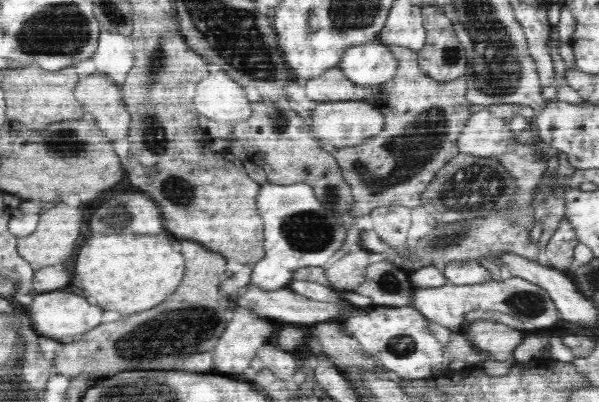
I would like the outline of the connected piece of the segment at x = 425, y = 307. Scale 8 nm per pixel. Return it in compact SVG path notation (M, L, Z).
M513 276L507 280L489 279L476 285L453 285L447 283L441 287L416 288L411 297L411 306L421 312L427 320L436 321L455 334L460 334L461 327L465 323L465 315L473 309L497 310L508 313L511 317L520 319L525 330L542 332L547 328L553 328L559 319L558 309L555 307L551 296L545 288L523 279Z

